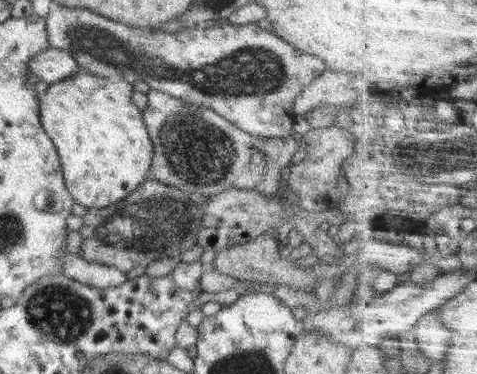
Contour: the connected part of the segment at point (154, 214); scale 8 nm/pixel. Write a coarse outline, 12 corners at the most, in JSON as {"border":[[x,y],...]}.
{"border":[[144,180],[84,215],[81,256],[128,272],[196,247],[210,195]]}

